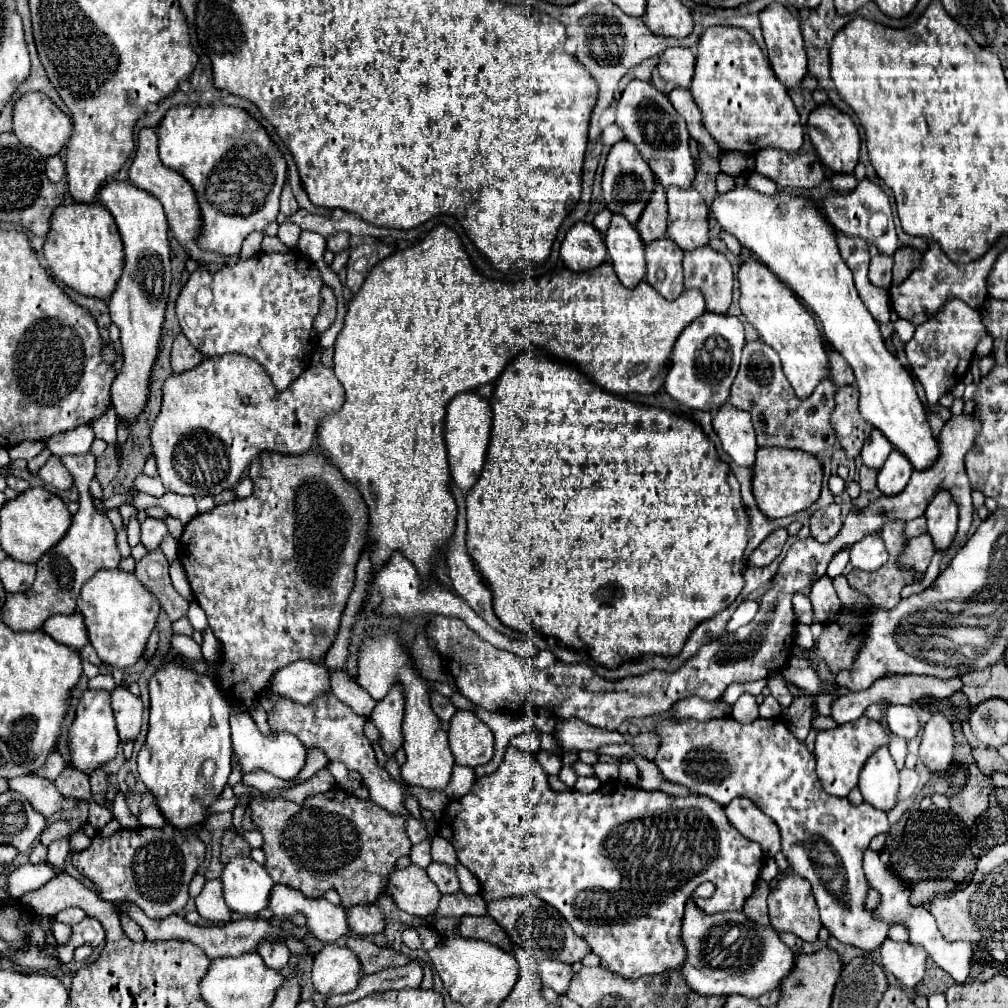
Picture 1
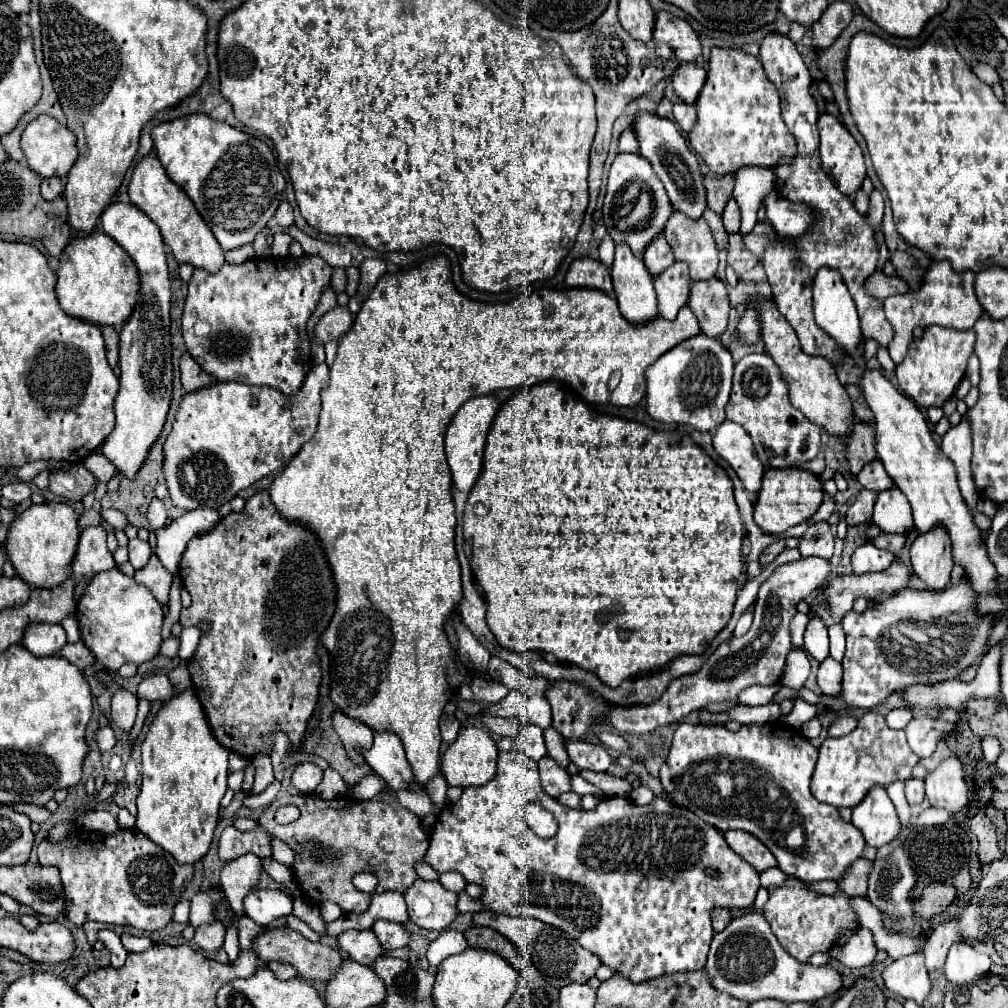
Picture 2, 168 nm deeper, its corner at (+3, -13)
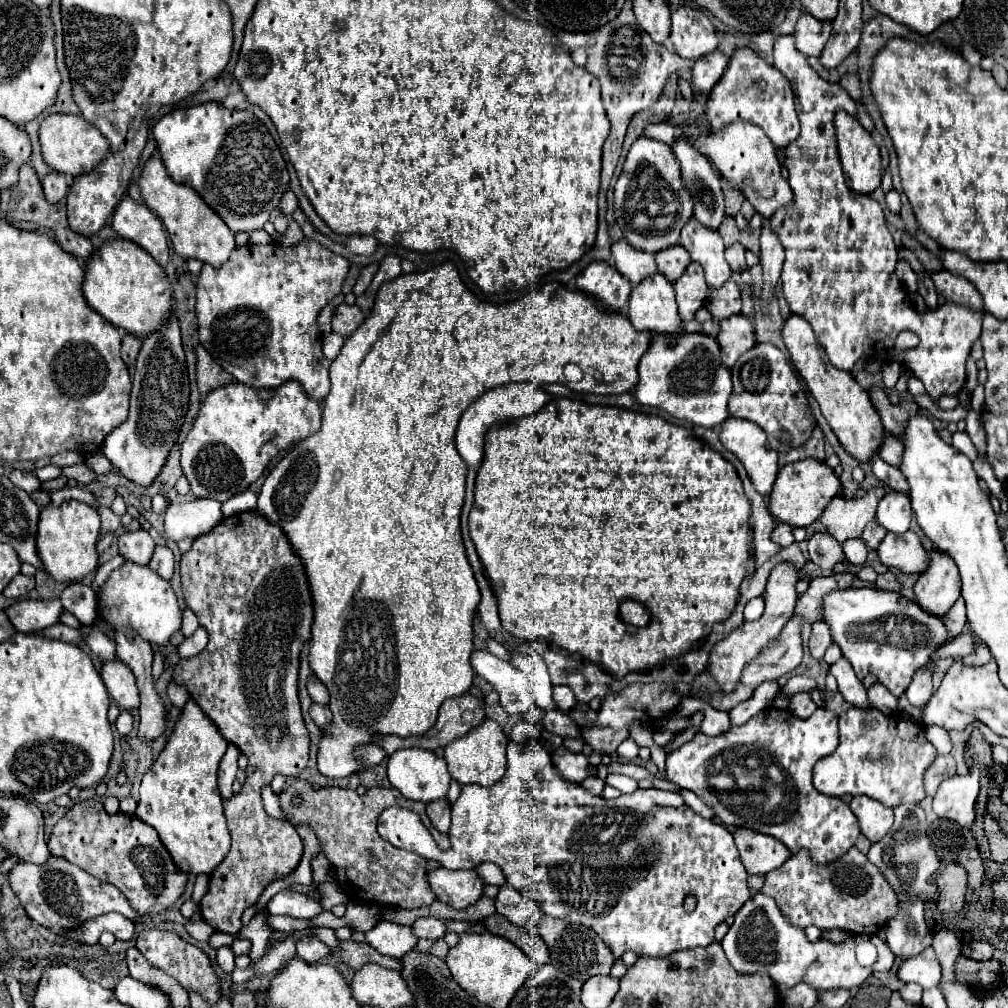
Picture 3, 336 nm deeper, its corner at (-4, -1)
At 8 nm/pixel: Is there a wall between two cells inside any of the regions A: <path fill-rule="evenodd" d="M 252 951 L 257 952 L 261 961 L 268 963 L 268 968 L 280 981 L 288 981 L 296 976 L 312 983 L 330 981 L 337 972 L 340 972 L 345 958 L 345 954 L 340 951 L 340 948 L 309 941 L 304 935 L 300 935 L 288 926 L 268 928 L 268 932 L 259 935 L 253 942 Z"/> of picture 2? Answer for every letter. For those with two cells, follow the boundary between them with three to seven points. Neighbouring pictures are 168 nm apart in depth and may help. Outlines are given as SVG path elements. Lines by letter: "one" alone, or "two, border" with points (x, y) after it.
A: two, border (268, 964), (273, 960), (288, 962), (296, 969), (298, 975)

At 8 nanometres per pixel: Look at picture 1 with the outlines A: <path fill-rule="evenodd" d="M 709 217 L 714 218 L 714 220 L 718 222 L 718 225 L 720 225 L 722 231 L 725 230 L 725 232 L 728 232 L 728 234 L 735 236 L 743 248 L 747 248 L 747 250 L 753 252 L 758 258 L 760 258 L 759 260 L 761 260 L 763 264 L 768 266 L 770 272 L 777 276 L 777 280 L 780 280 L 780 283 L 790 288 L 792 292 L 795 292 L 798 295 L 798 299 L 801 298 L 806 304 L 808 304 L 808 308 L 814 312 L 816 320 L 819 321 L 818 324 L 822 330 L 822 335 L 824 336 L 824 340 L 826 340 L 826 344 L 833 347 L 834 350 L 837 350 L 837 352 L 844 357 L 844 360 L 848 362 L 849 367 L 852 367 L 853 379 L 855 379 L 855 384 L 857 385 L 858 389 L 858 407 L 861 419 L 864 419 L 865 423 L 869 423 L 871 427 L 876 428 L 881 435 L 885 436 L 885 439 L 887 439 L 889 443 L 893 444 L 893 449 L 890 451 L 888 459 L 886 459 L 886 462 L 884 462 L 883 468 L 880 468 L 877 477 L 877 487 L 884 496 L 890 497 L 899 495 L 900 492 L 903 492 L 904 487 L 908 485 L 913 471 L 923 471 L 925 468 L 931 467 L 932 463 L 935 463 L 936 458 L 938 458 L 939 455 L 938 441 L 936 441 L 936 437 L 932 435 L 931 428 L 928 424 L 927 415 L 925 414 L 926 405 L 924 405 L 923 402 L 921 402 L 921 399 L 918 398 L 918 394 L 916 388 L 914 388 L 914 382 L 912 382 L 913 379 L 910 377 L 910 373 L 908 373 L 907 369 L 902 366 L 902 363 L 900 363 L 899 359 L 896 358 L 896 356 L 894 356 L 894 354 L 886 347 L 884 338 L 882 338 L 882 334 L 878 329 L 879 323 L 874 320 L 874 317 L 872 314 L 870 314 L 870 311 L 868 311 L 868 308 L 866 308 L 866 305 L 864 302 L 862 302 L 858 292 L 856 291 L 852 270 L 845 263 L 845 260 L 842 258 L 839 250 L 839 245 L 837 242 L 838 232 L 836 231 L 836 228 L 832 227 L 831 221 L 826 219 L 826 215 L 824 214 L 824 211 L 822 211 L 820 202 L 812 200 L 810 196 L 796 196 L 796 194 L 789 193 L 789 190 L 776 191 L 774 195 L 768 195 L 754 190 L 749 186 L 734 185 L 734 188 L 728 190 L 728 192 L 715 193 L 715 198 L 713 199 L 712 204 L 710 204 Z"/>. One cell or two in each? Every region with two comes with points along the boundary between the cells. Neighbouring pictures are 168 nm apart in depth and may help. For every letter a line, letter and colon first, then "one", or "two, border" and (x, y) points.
A: two, border (893, 449), (904, 455), (915, 470)

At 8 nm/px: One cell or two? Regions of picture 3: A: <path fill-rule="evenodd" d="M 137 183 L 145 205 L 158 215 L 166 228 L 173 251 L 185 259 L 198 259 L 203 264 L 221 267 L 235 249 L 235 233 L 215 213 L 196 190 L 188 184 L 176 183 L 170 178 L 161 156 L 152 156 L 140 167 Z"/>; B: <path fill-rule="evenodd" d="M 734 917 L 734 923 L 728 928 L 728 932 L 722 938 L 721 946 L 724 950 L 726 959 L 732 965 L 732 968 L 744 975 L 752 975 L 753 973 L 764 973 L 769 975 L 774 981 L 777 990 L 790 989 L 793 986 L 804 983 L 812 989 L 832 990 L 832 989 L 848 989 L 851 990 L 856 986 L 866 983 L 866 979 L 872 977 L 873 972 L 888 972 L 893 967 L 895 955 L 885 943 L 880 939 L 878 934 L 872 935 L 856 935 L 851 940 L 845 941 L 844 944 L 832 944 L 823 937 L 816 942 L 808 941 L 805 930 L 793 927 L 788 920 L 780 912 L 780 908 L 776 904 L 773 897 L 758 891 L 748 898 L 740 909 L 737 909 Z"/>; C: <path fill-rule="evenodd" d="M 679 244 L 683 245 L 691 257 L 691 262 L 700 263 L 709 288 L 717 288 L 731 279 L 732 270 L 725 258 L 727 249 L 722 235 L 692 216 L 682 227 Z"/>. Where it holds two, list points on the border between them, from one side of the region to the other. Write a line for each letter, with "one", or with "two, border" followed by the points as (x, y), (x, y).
A: one
B: one
C: one

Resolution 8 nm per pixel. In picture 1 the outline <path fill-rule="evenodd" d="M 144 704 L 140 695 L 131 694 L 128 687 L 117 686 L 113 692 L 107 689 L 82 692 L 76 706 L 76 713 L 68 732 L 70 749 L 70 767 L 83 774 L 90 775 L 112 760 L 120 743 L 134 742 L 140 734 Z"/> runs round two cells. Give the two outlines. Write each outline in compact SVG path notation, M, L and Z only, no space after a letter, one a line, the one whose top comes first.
M124 685L117 686L111 692L111 705L122 745L137 740L144 711L140 695L131 694Z
M107 689L82 692L76 706L76 713L68 732L70 749L70 767L83 774L90 775L112 760L119 749L120 738L111 705L111 692Z

